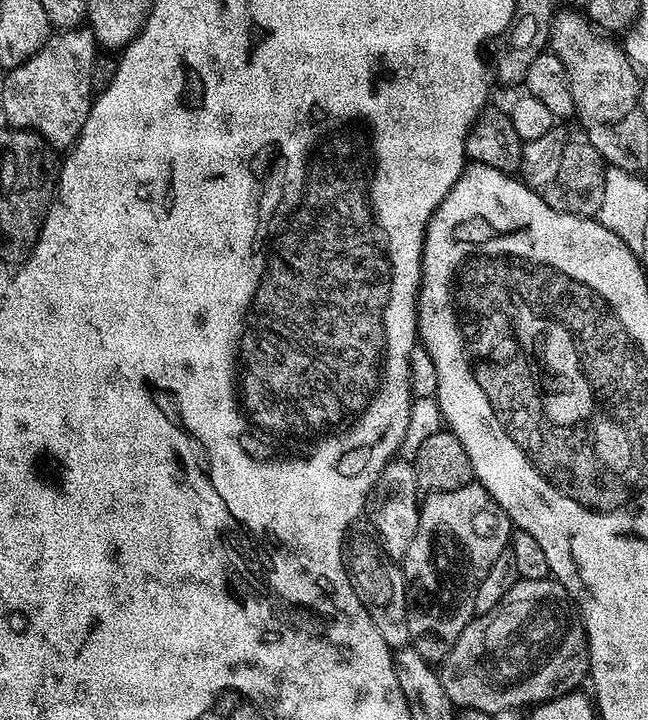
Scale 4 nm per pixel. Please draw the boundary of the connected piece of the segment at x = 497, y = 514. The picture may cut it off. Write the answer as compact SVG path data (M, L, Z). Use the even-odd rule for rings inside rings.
M478 482L462 486L449 492L429 492L423 497L418 518L418 534L410 542L410 550L404 556L402 567L406 581L408 605L408 638L411 647L418 650L421 658L429 662L442 662L450 654L458 634L477 615L476 595L478 586L490 566L498 559L498 554L509 547L514 525L494 498Z

